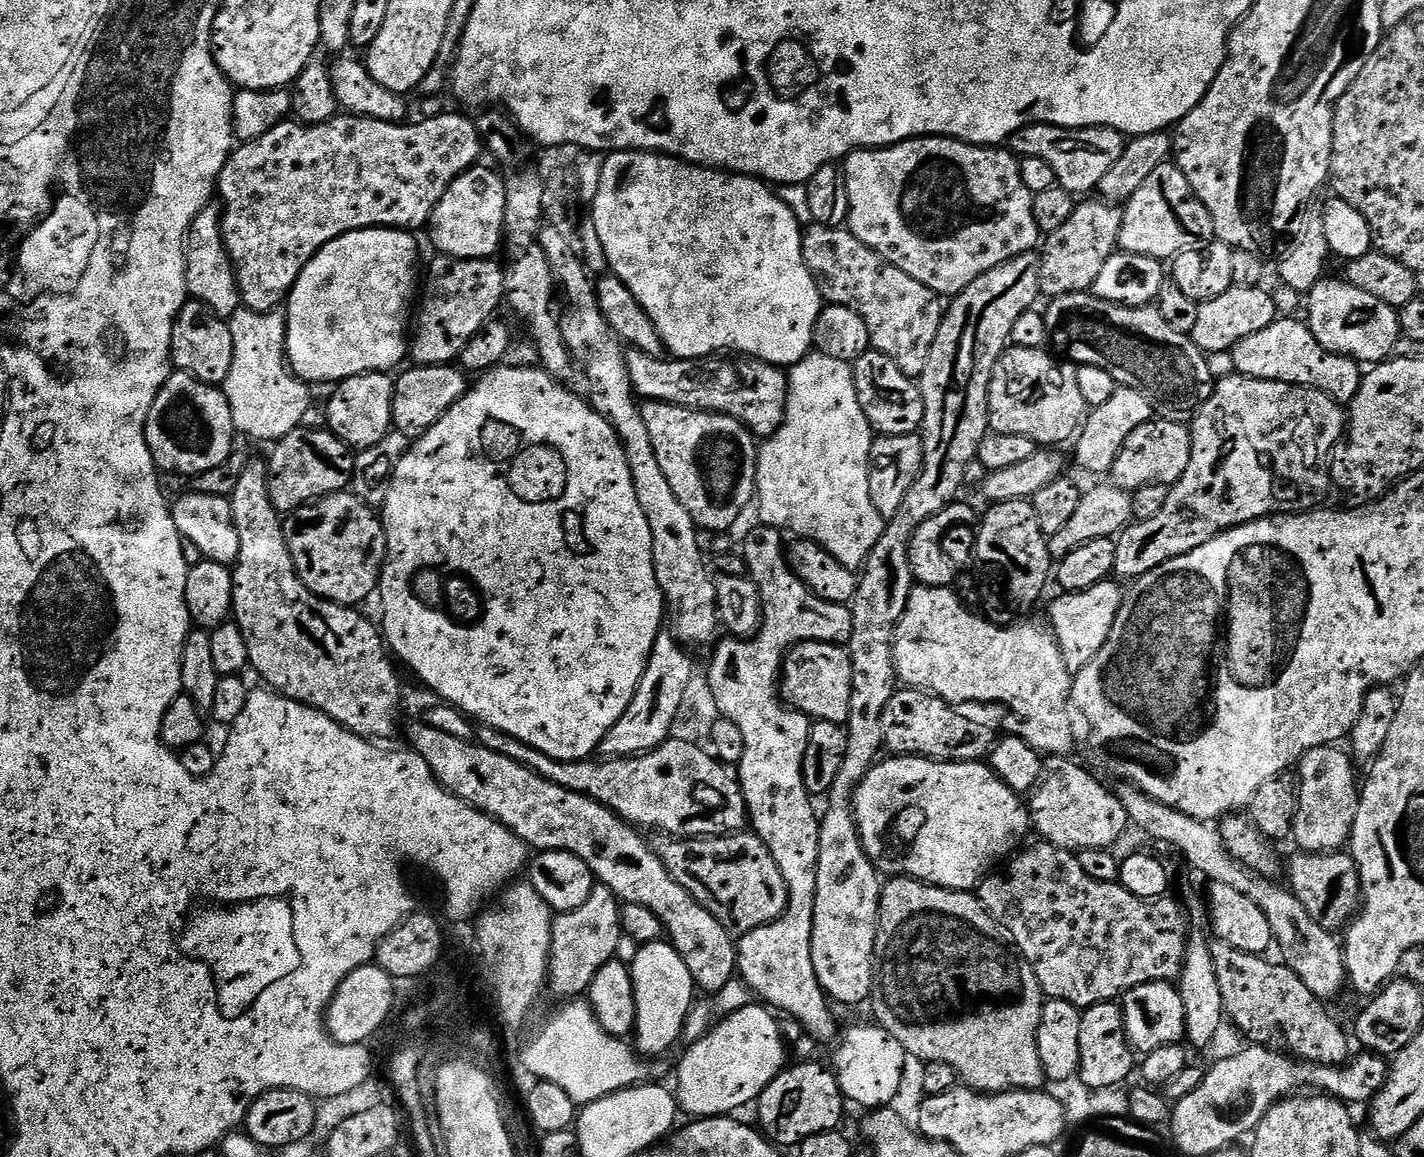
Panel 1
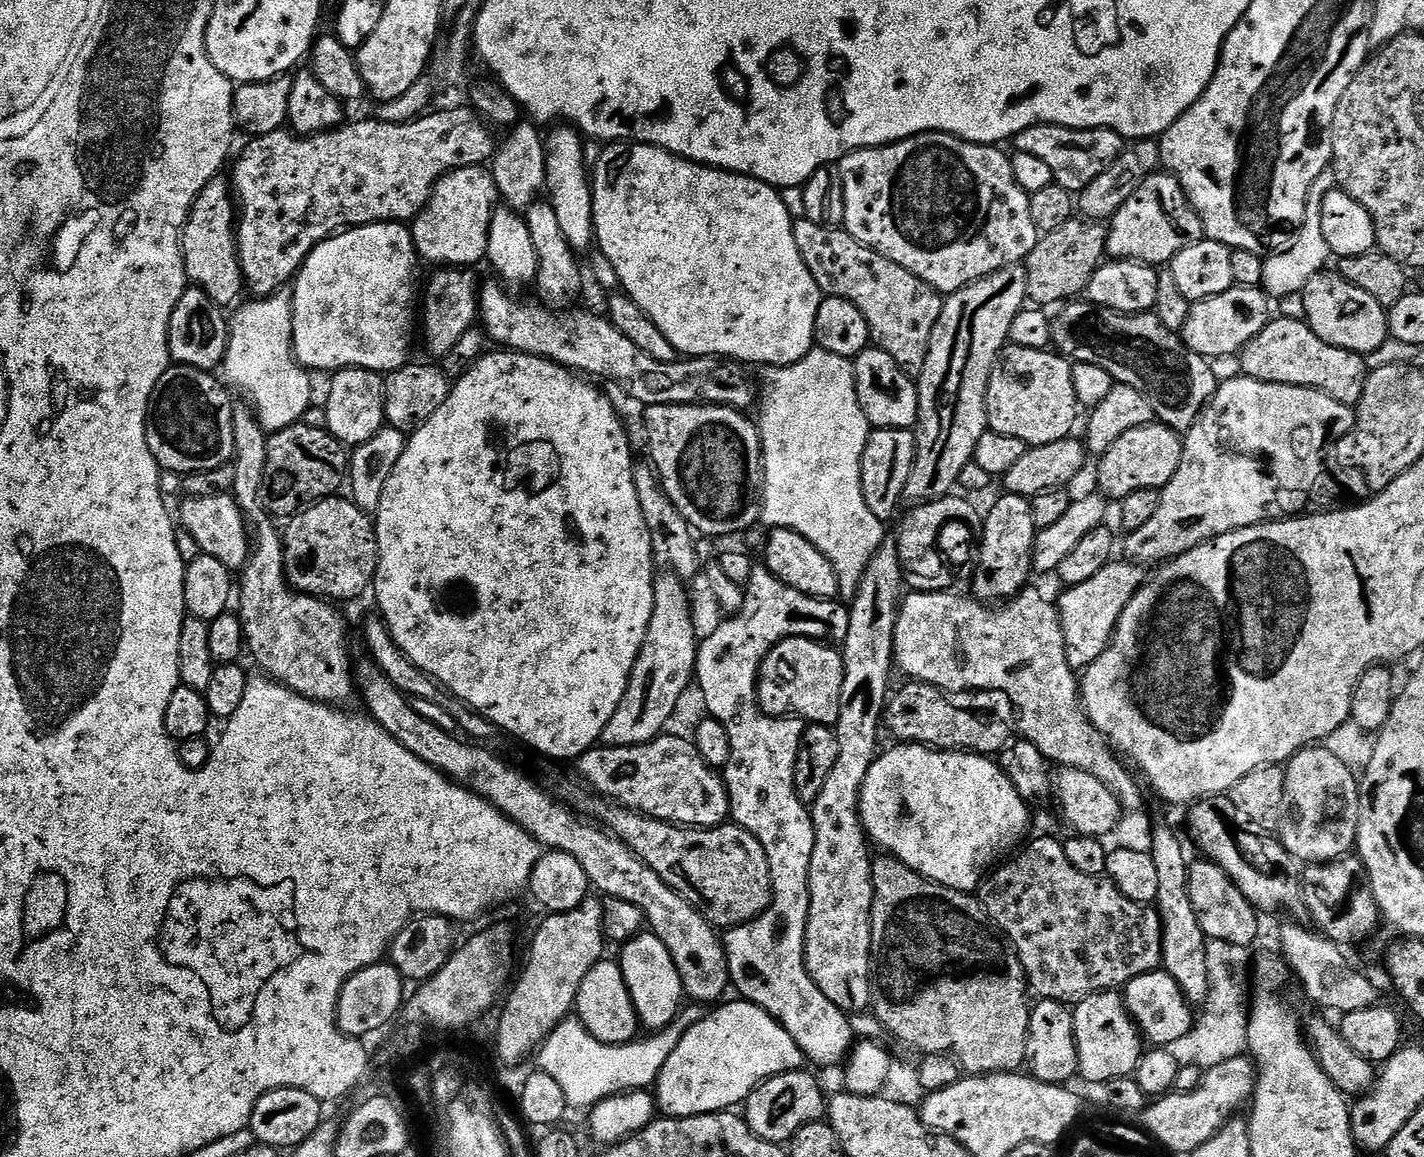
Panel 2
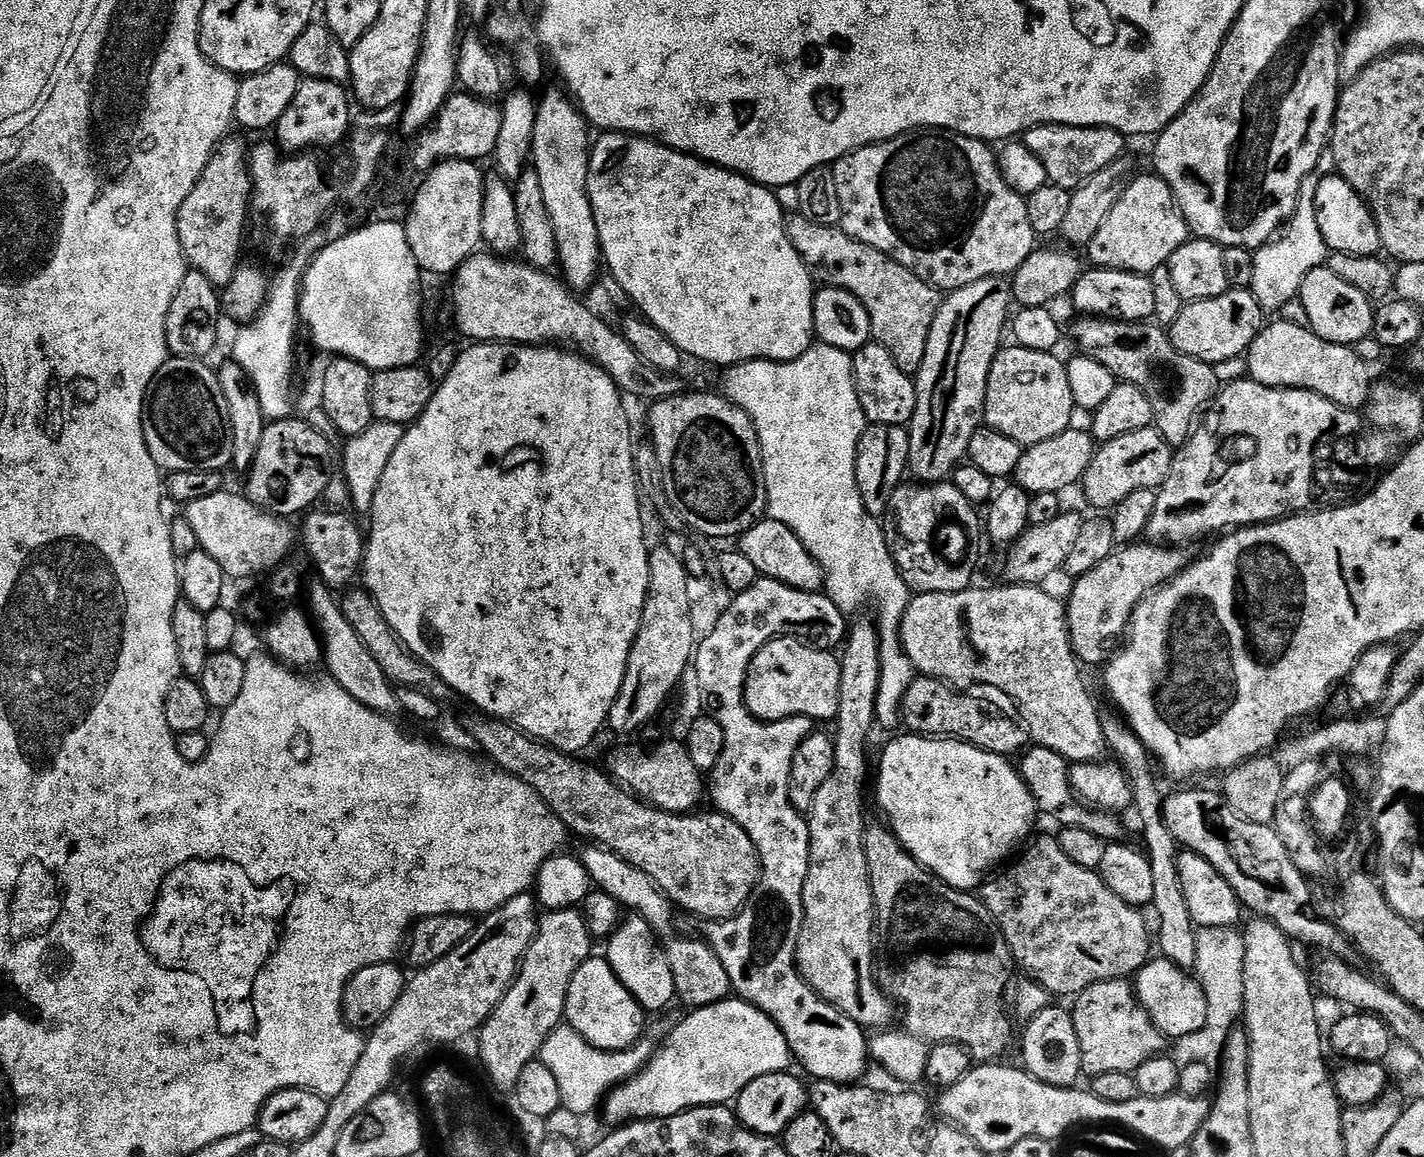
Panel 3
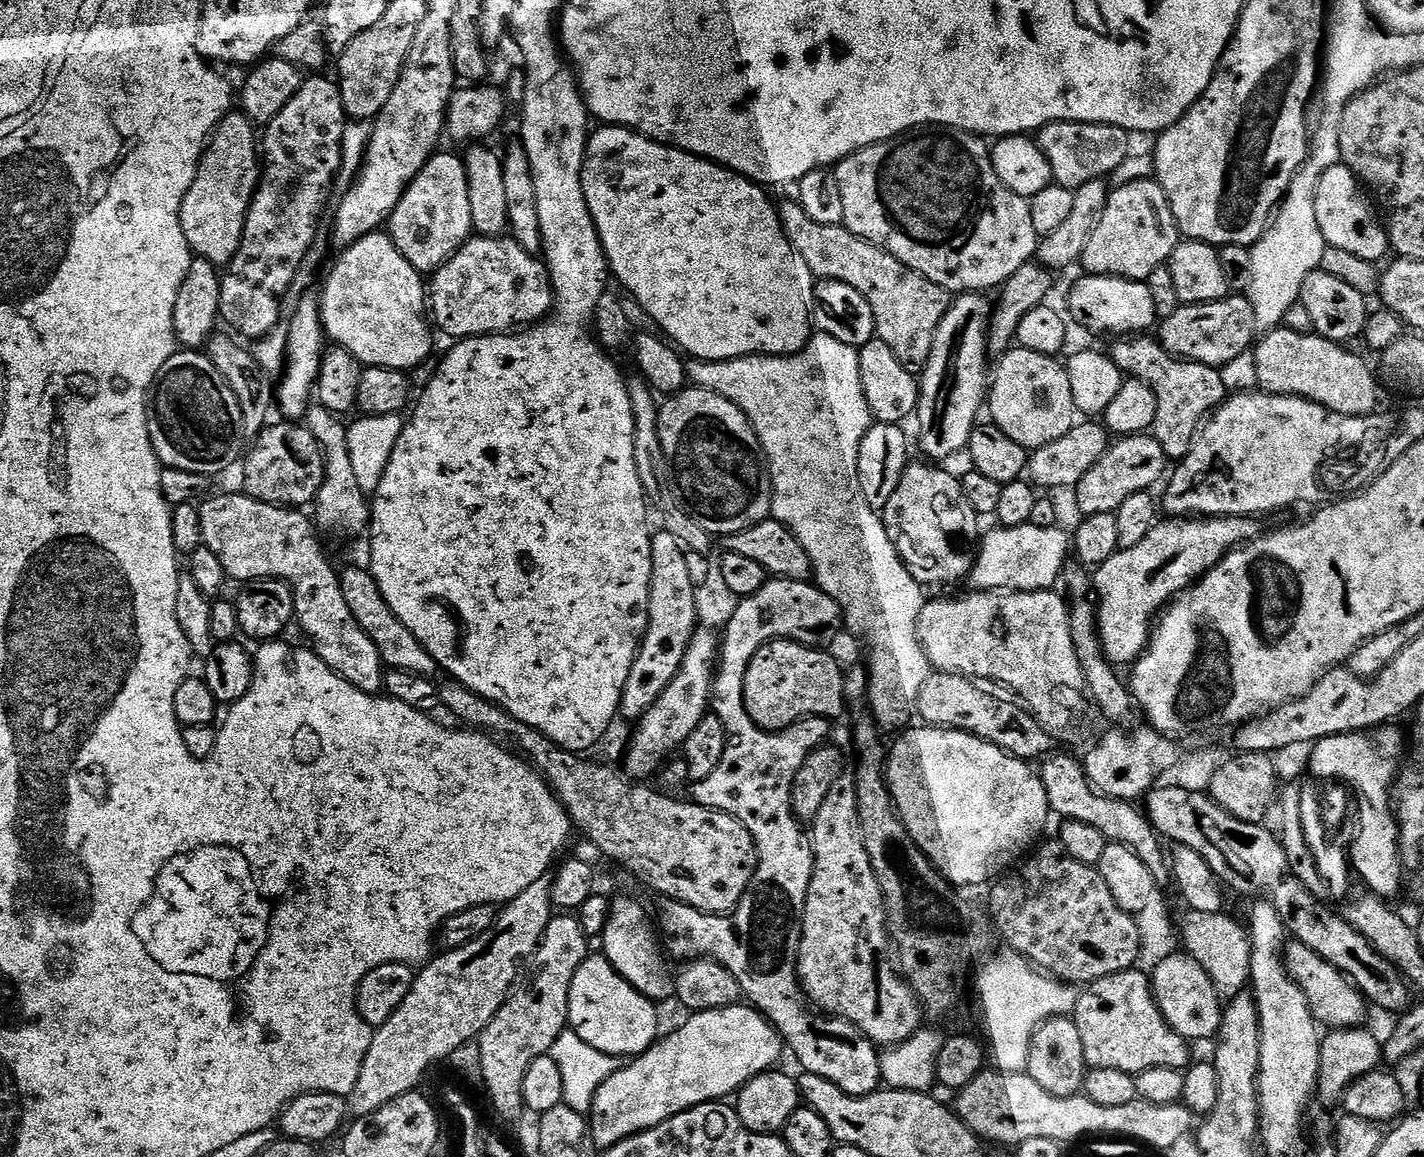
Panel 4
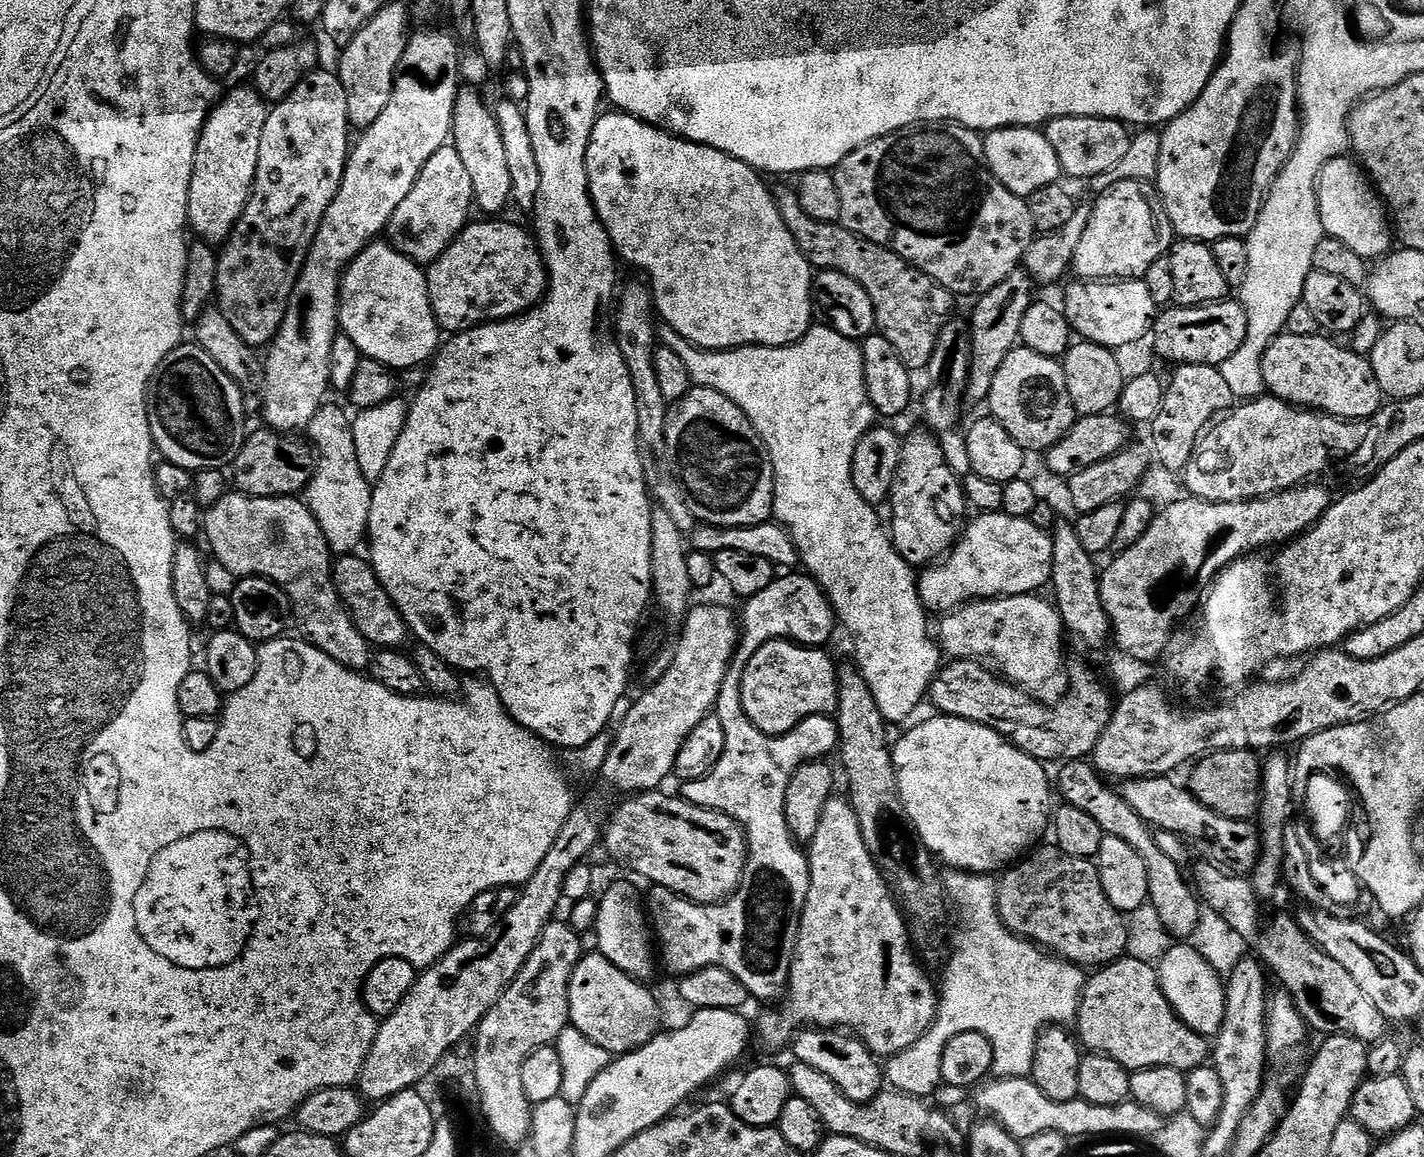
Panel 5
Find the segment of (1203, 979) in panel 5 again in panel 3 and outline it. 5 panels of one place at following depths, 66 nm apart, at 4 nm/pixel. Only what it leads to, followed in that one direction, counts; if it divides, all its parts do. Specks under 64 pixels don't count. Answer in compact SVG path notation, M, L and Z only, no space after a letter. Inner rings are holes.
M1149 959L1134 977L1134 987L1140 1005L1144 1007L1156 1029L1169 1041L1180 1041L1187 1035L1200 1034L1207 1026L1207 1000L1199 979L1173 961L1156 959Z

